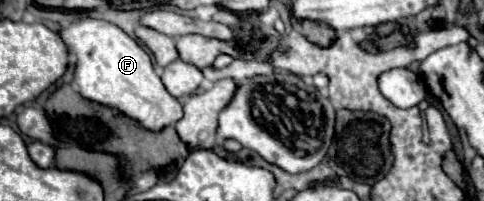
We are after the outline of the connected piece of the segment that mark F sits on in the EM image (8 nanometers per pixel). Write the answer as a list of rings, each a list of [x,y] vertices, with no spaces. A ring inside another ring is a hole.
[[[83,18],[69,24],[59,34],[69,52],[77,58],[75,84],[83,98],[123,112],[147,130],[163,130],[163,126],[173,126],[179,118],[183,118],[183,104],[167,94],[149,54],[119,26]]]

